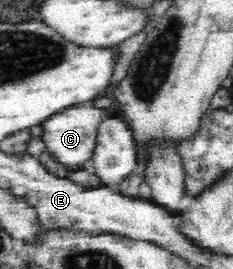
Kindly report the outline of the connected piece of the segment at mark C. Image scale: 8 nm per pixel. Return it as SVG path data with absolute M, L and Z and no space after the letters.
M74 106L61 113L56 113L42 123L42 139L46 143L46 151L50 151L60 162L74 171L90 167L92 158L95 157L99 126L105 121L100 107Z

